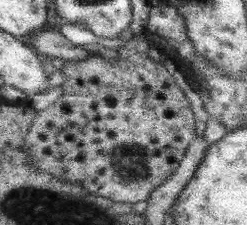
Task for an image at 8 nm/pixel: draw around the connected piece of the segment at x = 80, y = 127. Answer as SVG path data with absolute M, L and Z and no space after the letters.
M93 48L92 56L85 60L65 60L65 66L61 69L62 74L66 76L63 83L62 96L56 100L48 109L40 112L40 115L34 119L34 125L29 129L26 135L26 146L30 148L32 154L32 163L37 165L44 173L49 173L58 179L63 179L74 184L80 184L90 193L96 193L122 203L140 203L140 201L149 201L151 193L165 184L169 177L176 173L181 161L185 159L186 151L190 148L196 138L196 117L194 111L190 109L190 101L176 83L176 79L168 73L164 67L163 61L156 62L152 60L145 51L140 49L125 48Z

